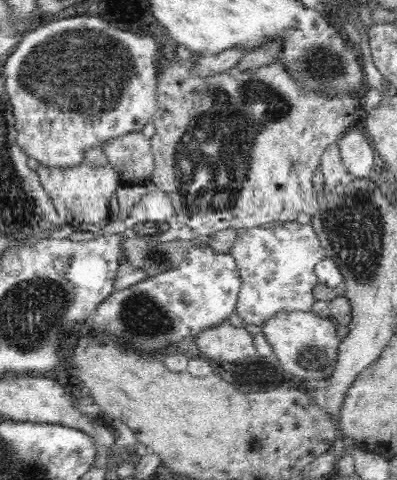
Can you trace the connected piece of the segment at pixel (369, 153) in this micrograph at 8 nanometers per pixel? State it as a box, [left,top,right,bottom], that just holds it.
[337,127,374,178]

